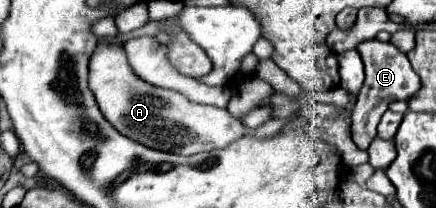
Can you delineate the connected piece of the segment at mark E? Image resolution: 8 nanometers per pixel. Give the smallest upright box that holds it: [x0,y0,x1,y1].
[351,41,419,149]

